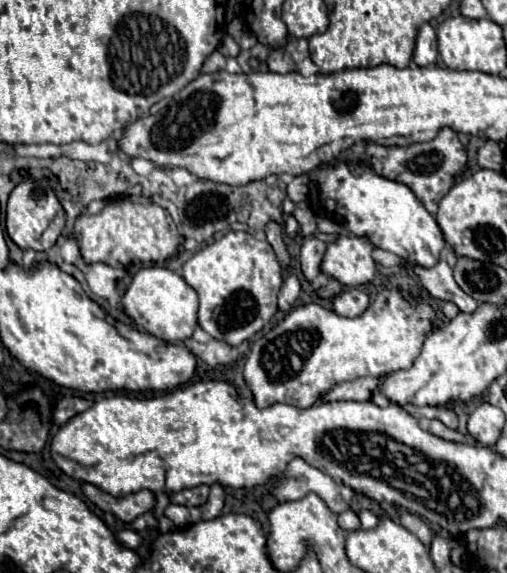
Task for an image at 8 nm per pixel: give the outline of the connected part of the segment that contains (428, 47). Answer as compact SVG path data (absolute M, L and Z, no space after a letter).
M425 23L419 33L417 33L417 41L415 41L415 51L413 51L413 63L419 67L427 67L431 63L435 63L437 59L437 37L435 37L435 29Z

